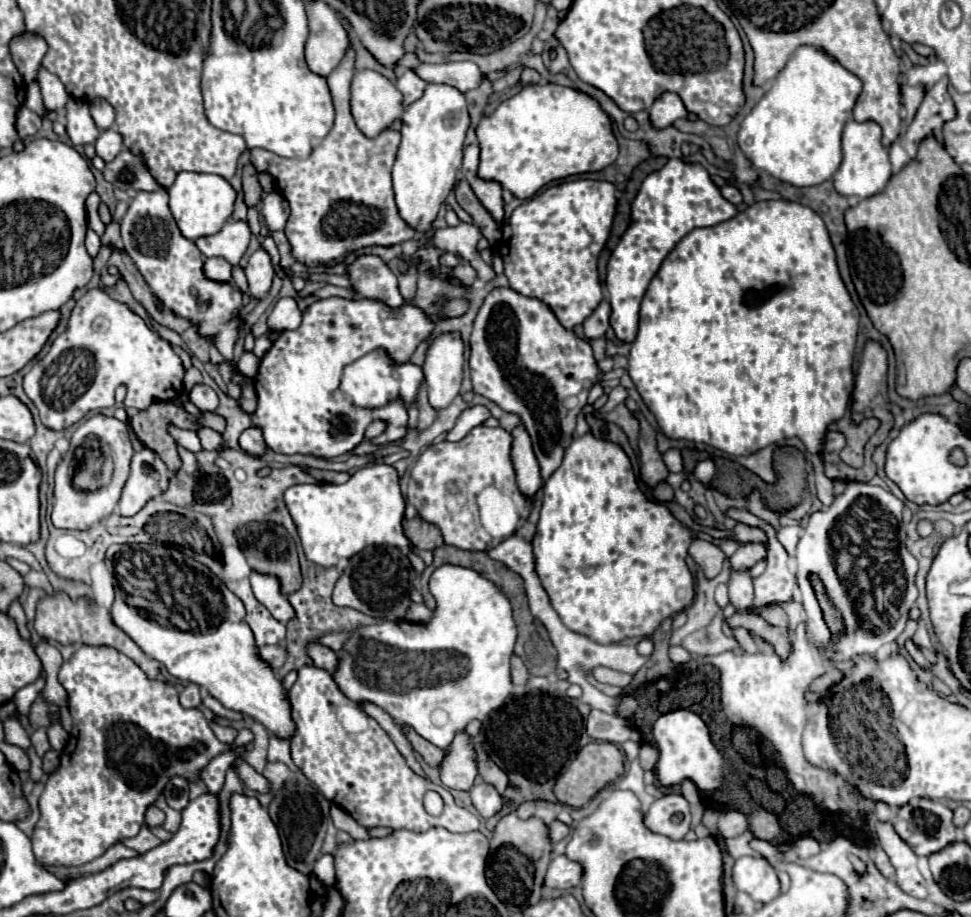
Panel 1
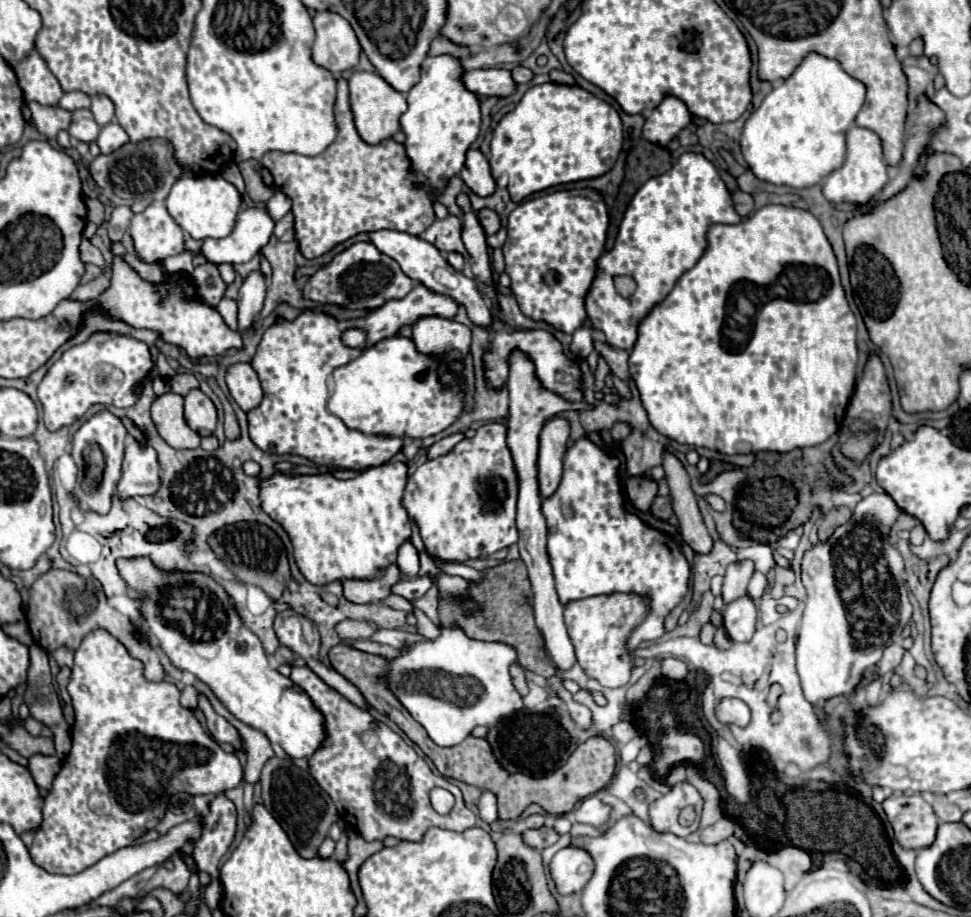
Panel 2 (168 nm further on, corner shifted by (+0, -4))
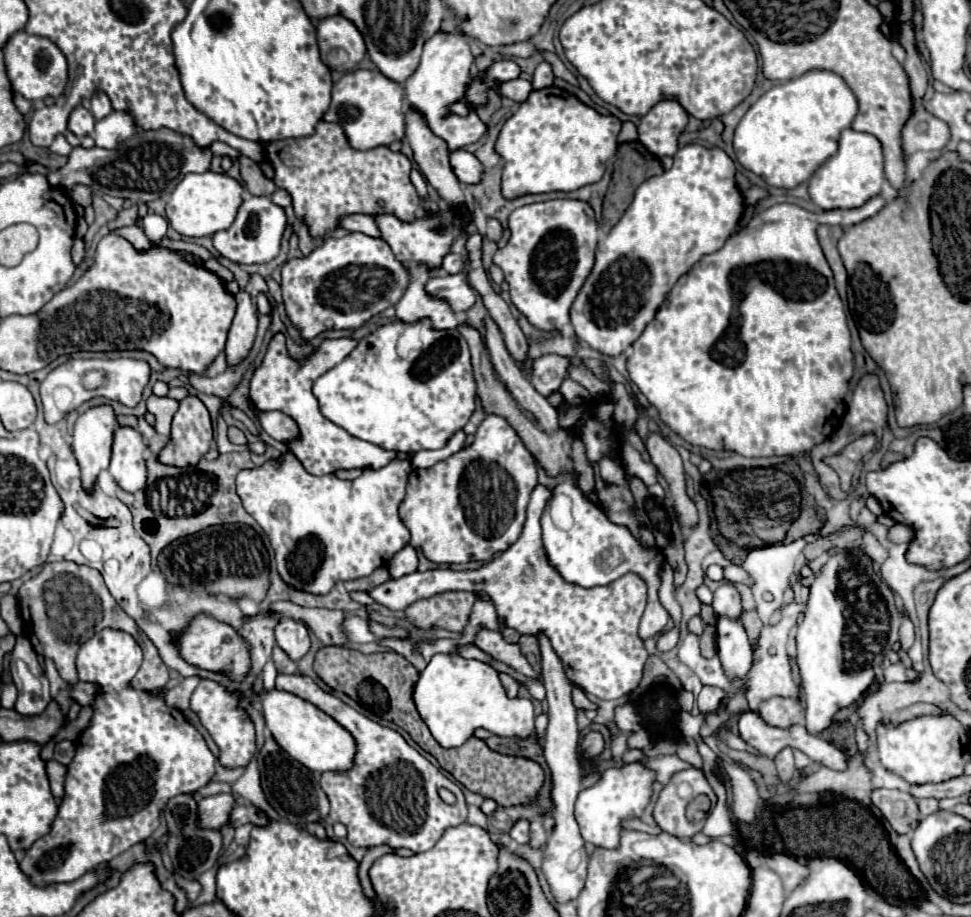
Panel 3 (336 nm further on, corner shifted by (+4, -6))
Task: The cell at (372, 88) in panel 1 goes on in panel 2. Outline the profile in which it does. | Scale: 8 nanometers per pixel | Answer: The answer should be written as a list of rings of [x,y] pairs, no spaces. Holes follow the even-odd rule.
[[[354,71],[352,77],[348,79],[350,85],[350,105],[354,113],[354,123],[360,133],[360,137],[376,145],[382,139],[392,137],[400,129],[400,115],[406,111],[406,97],[392,89],[378,73],[368,73],[368,71]]]

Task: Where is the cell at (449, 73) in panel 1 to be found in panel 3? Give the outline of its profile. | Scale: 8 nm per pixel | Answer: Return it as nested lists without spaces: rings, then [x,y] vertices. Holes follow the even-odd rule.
[[[514,79],[514,81],[502,83],[502,85],[498,87],[498,93],[500,93],[502,97],[510,97],[510,99],[514,99],[514,101],[518,101],[518,103],[524,103],[524,101],[528,99],[530,91],[532,91],[530,85],[532,85],[532,83],[526,81],[526,79]]]

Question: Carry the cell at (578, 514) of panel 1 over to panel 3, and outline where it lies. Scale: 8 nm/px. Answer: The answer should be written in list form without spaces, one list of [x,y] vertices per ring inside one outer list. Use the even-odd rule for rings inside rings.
[[[570,471],[562,477],[560,485],[554,489],[554,493],[564,493],[572,499],[572,515],[574,515],[574,525],[570,529],[558,529],[550,513],[544,511],[542,515],[542,541],[546,555],[550,559],[550,565],[558,569],[558,573],[580,587],[596,587],[596,585],[608,585],[610,581],[626,575],[626,573],[636,573],[642,575],[642,581],[646,583],[648,589],[648,605],[644,611],[644,619],[640,623],[640,637],[648,639],[664,631],[668,623],[668,611],[660,605],[658,601],[658,587],[660,587],[660,569],[664,555],[658,549],[646,549],[642,547],[632,533],[626,527],[614,525],[608,521],[608,517],[592,505],[580,487],[576,485],[576,473]]]

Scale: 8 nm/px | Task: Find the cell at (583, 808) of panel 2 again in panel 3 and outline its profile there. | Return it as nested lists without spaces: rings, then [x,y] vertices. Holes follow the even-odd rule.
[[[638,761],[622,765],[622,767],[606,769],[592,787],[582,789],[578,793],[574,815],[580,825],[582,839],[586,843],[592,843],[594,847],[606,847],[606,849],[618,847],[618,839],[620,839],[620,831],[622,831],[620,823],[624,819],[642,817],[642,813],[652,797],[654,779],[656,779],[656,773]]]

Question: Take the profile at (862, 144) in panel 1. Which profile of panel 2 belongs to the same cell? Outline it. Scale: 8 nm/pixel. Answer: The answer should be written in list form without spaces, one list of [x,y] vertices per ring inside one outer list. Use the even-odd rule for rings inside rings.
[[[852,127],[846,133],[846,161],[840,169],[832,171],[822,185],[824,197],[832,203],[868,203],[870,199],[876,197],[878,191],[884,189],[888,183],[888,165],[882,157],[882,143],[880,137],[864,127]]]

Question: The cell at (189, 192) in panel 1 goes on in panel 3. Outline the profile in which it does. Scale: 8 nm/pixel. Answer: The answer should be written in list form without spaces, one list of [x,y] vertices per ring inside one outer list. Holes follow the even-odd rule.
[[[190,173],[174,189],[168,205],[166,219],[168,223],[186,237],[206,237],[218,231],[224,231],[232,225],[236,211],[242,203],[242,185],[226,173]]]

